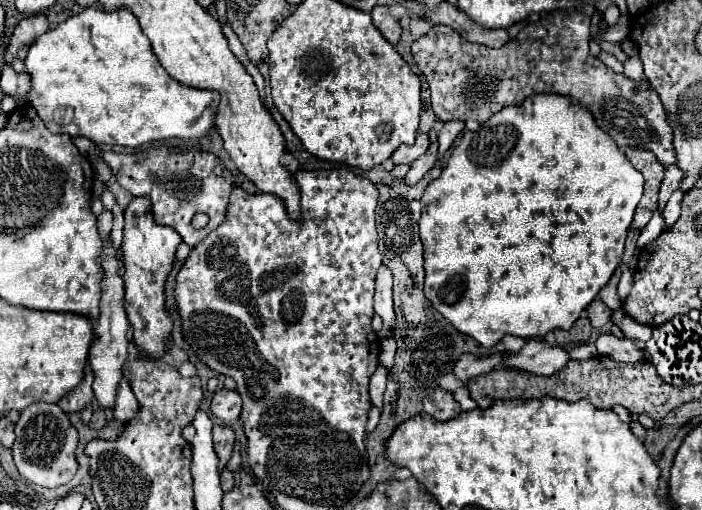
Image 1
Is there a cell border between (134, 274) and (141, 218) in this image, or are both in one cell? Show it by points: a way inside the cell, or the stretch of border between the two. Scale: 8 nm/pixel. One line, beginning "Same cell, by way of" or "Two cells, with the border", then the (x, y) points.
Same cell, by way of (129, 262), (150, 243)

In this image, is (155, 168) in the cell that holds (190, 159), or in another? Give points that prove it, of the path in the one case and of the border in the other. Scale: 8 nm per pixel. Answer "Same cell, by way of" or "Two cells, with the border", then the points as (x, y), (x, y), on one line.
Same cell, by way of (167, 175)

